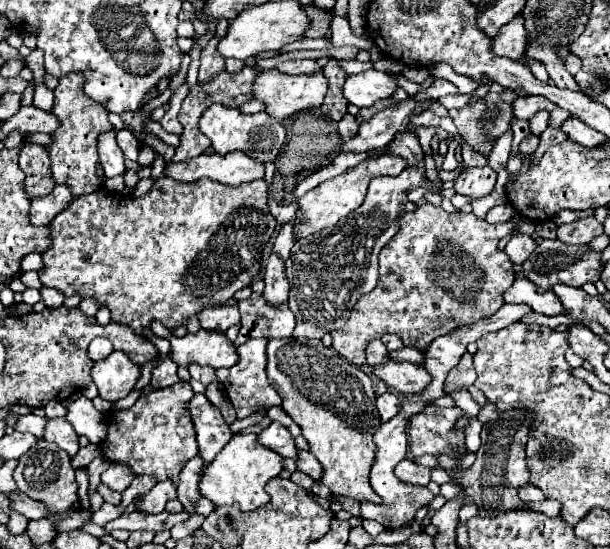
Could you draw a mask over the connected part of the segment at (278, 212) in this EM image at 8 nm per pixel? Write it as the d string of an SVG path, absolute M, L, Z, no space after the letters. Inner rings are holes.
M269 191L268 205L272 216L274 216L276 222L278 222L278 226L284 226L284 224L296 226L296 224L300 222L300 220L298 220L298 210L300 210L300 208L298 208L298 202L292 202L292 204L288 204L288 206L280 206L280 204L274 202L272 193Z

